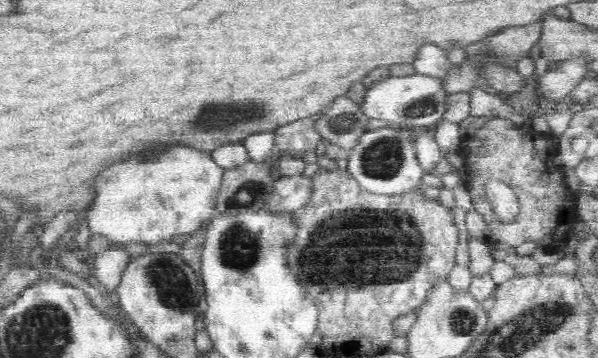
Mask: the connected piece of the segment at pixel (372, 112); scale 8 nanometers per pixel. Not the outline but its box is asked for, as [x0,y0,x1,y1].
[360,72,449,130]

